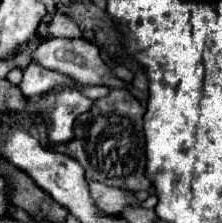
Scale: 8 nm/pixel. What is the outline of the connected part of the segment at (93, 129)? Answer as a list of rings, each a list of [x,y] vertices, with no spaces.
[[[110,89],[110,93],[94,101],[92,109],[78,115],[74,123],[74,139],[60,145],[50,145],[48,149],[60,151],[76,159],[84,171],[86,179],[124,187],[130,191],[148,191],[150,181],[144,177],[146,157],[144,157],[144,133],[142,133],[144,107],[124,89]]]

